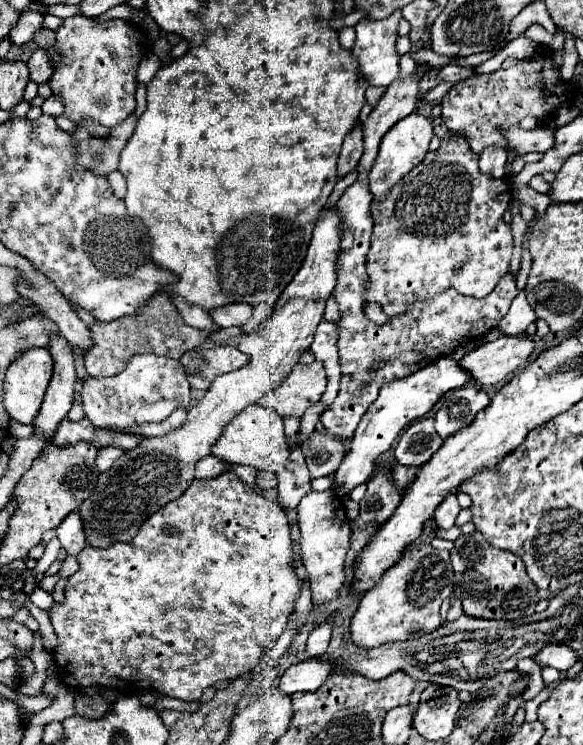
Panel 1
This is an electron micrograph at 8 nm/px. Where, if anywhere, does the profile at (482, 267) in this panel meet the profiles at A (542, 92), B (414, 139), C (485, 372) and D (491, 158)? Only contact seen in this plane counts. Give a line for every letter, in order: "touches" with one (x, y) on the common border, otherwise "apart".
A: touches (467, 143)
B: touches (401, 178)
C: apart
D: touches (486, 173)

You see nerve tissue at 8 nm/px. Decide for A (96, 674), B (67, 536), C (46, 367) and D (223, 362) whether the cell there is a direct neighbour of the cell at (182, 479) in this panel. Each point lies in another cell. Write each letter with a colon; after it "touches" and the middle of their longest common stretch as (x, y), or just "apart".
A: touches (143, 522)
B: touches (83, 527)
C: apart
D: touches (233, 370)

